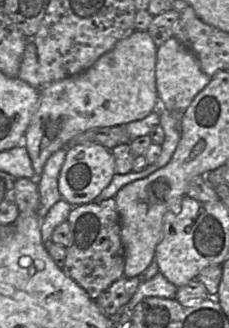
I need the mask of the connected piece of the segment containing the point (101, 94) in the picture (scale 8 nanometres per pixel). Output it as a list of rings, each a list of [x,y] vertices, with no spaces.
[[[147,30],[134,31],[129,37],[118,41],[87,70],[39,89],[38,106],[20,144],[28,151],[38,183],[48,158],[56,151],[67,148],[78,134],[93,128],[126,125],[141,120],[158,109],[159,97],[155,76],[157,48]]]

